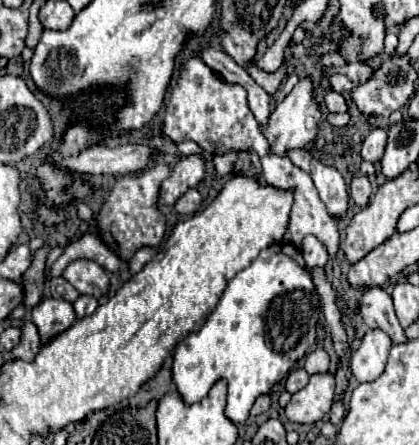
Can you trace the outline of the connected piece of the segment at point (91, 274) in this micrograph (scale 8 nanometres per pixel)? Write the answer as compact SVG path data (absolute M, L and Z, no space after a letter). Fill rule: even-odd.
M74 260L66 266L64 274L62 274L80 294L88 294L94 298L100 298L104 294L108 294L110 290L110 278L108 274L102 270L100 264L92 262L92 260Z

